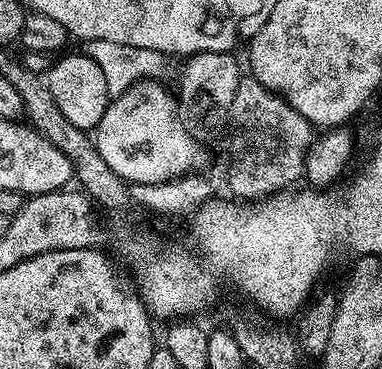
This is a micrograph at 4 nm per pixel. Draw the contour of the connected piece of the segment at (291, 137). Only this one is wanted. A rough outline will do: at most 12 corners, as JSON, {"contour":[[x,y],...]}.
{"contour":[[251,75],[230,110],[228,189],[255,203],[304,177],[314,126]]}

